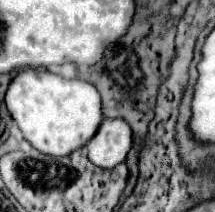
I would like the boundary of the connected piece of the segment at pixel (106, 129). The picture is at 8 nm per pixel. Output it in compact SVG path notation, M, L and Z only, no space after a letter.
M104 119L96 135L86 143L88 159L102 169L122 163L132 147L132 129L124 119Z

